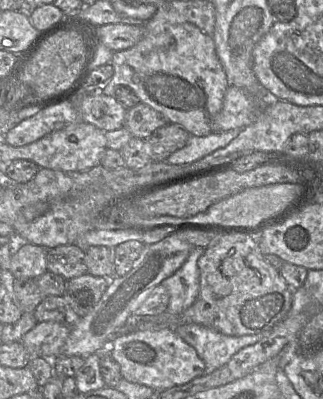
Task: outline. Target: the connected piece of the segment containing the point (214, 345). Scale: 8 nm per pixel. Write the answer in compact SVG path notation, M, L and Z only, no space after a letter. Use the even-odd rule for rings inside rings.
M194 323L177 326L175 331L196 350L199 358L205 363L205 373L224 366L238 351L263 338L262 334L229 336Z

